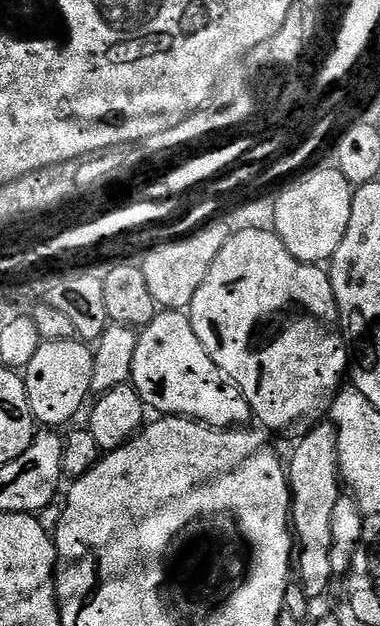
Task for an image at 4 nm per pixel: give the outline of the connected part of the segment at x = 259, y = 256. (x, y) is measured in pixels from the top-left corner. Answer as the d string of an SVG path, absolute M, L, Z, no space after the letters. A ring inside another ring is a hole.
M275 231L231 233L226 246L218 250L210 274L198 286L198 294L194 294L186 315L194 326L194 334L198 334L198 342L206 346L206 354L242 390L261 429L299 438L331 413L334 398L350 368L350 353L340 330L340 311L332 283L323 267L294 258Z

